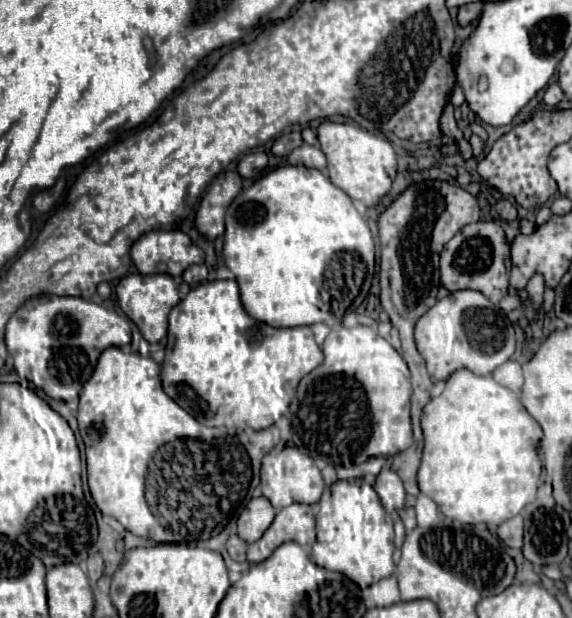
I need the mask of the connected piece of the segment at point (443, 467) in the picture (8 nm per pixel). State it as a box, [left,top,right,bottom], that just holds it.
[417,369,541,525]

